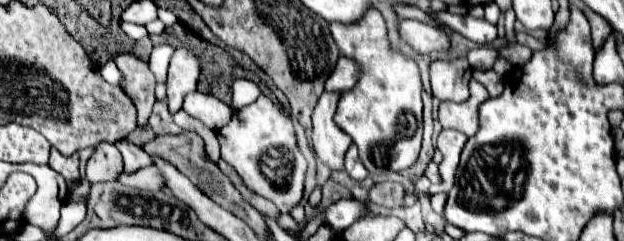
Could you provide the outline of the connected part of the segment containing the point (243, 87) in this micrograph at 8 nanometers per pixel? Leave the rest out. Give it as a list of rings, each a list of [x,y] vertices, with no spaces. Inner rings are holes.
[[[237,80],[237,82],[233,84],[231,106],[233,106],[235,110],[239,110],[239,108],[255,102],[255,100],[259,98],[259,94],[261,94],[261,88],[259,88],[253,80]]]

